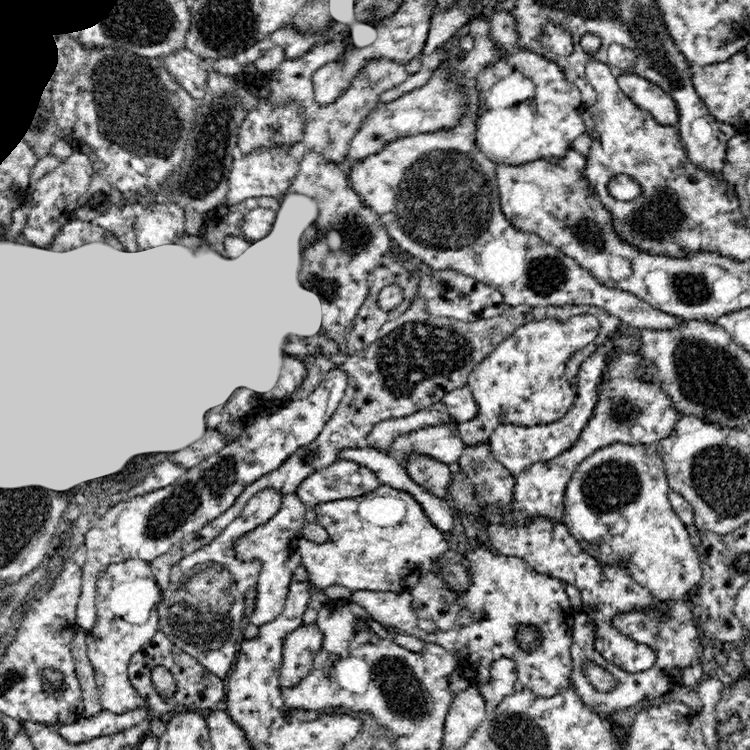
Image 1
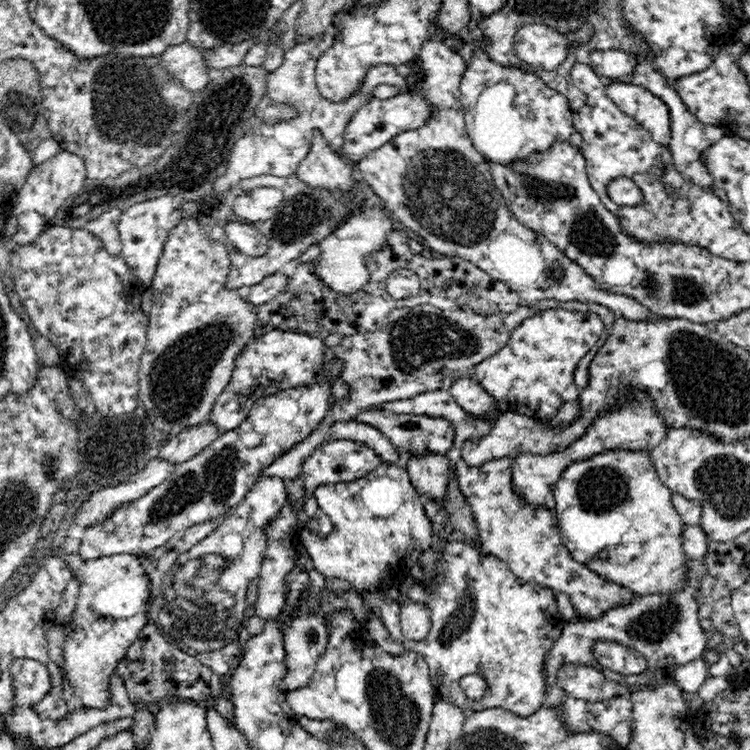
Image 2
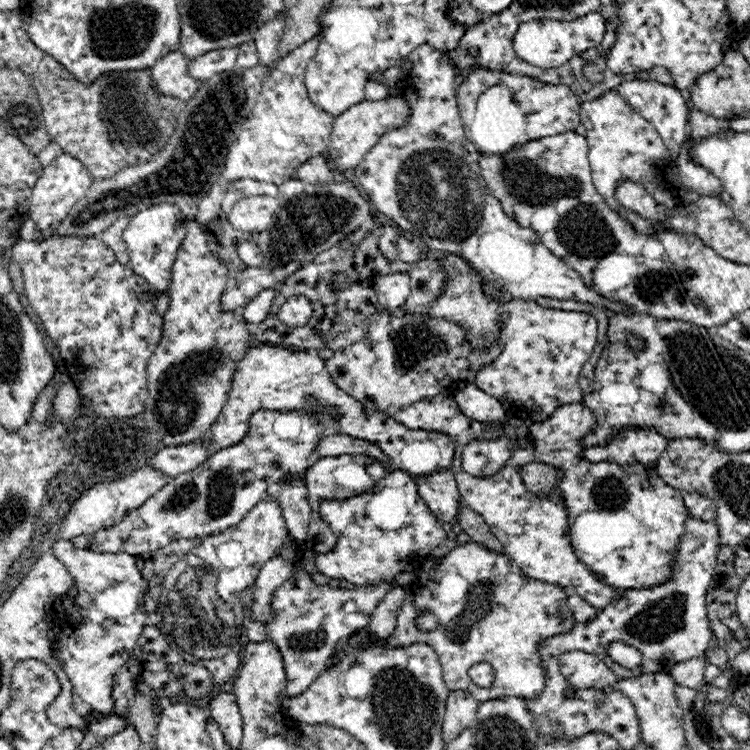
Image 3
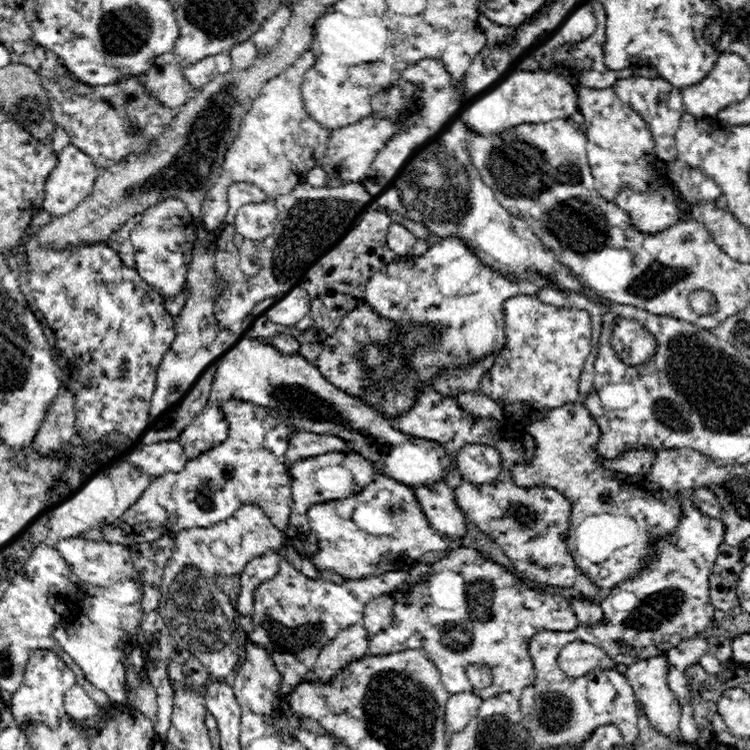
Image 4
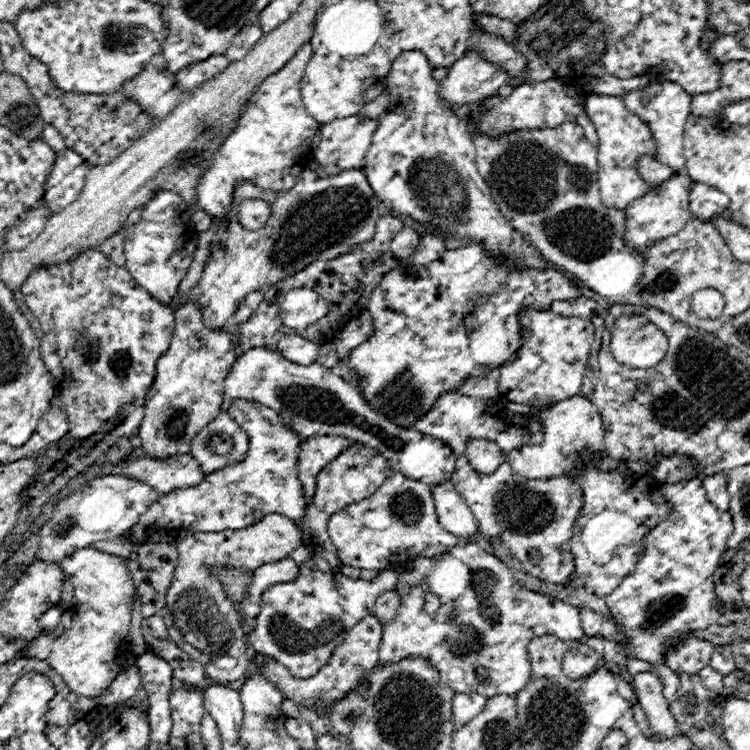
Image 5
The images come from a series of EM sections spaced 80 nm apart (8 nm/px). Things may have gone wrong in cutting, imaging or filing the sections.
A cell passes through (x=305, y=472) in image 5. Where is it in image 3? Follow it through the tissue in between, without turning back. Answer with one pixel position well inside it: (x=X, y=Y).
(x=338, y=445)

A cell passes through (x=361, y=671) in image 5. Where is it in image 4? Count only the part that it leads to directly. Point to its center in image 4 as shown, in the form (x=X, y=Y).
(x=353, y=644)

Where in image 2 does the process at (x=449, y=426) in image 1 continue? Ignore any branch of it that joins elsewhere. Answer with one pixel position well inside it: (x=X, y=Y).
(x=411, y=434)

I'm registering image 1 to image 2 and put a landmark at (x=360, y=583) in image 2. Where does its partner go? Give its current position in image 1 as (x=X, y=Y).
(x=365, y=585)

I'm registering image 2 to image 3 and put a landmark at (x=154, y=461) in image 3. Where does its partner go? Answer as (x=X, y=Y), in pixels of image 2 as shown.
(x=154, y=459)

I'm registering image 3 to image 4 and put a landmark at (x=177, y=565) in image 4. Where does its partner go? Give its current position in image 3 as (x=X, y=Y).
(x=184, y=572)

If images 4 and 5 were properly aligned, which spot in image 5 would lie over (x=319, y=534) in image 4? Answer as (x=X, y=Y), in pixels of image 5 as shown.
(x=336, y=535)

